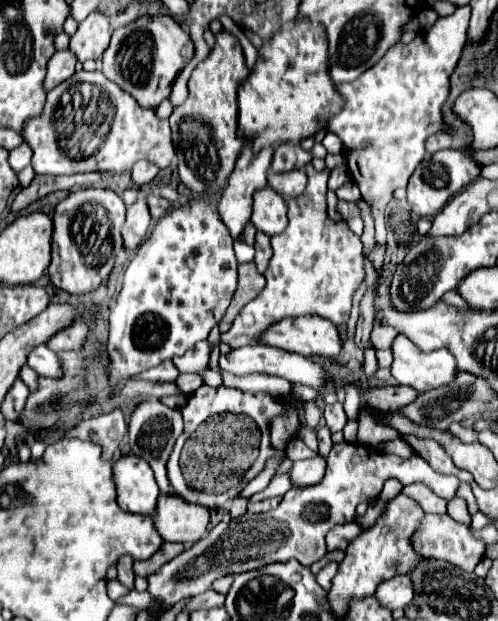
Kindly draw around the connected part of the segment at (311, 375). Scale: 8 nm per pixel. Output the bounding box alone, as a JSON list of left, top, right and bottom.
[221,345,329,387]

